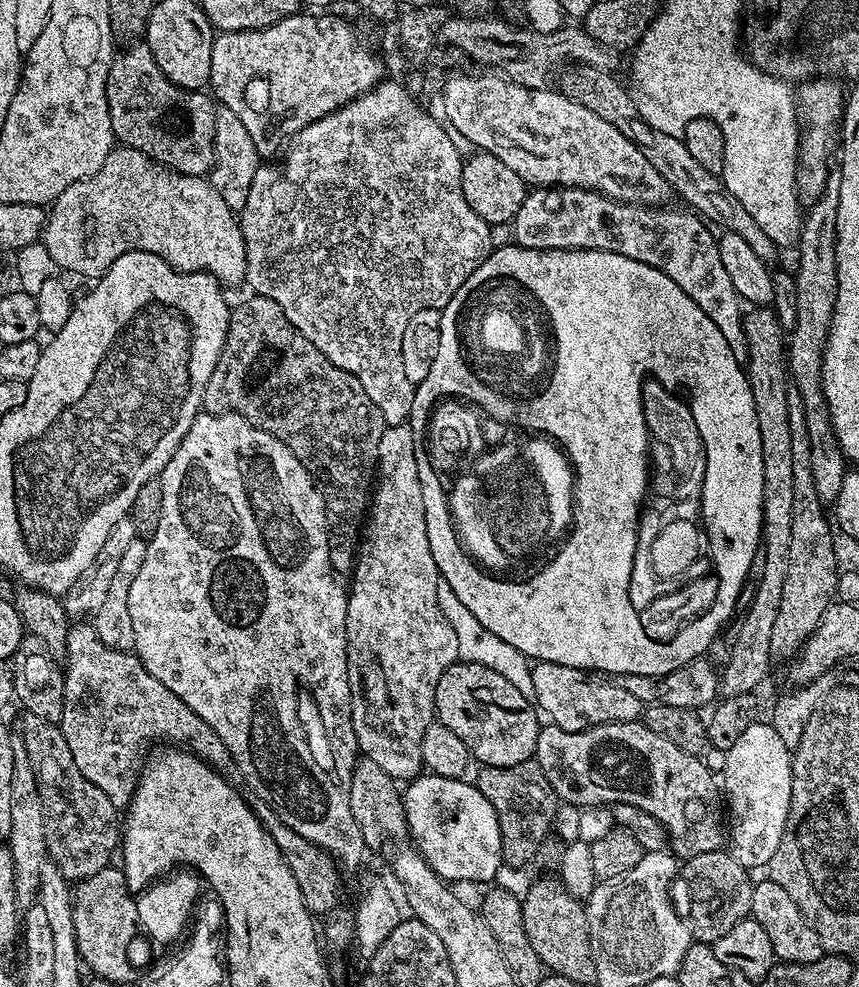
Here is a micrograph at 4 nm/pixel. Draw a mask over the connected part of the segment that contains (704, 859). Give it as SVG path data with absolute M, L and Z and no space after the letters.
M717 850L689 856L682 864L682 880L686 887L686 898L706 898L706 902L696 902L696 914L686 914L690 921L692 939L697 944L713 944L722 934L726 934L738 922L752 915L752 885L749 869L732 857L731 851Z

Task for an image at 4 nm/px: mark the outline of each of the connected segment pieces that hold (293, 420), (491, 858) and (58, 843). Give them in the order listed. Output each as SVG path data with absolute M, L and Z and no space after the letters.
M255 294L249 297L249 300L231 309L222 352L204 387L203 411L208 414L237 412L258 426L258 430L266 430L266 434L278 438L295 454L324 497L330 566L337 574L351 573L356 566L362 525L370 508L370 489L380 459L378 442L386 427L384 418L378 406L370 402L370 394L362 390L362 382L358 382L354 374L334 366L334 362L330 362L330 358L326 358L326 354L322 354L322 350L310 342L310 338L303 336L288 321L278 302Z
M421 774L403 789L404 817L408 823L408 832L413 836L415 847L436 875L445 882L452 880L489 880L495 881L502 867L500 858L500 831L494 806L476 789L475 784L454 782L450 778Z
M27 714L21 715L18 735L26 746L26 758L30 758L30 767L36 779L38 792L45 810L45 840L49 859L69 882L79 882L92 877L99 870L109 867L112 852L119 847L121 839L119 811L110 802L110 798L85 780L81 772L74 766L74 754L70 754L70 746L66 746L66 738L62 734L59 723L46 721Z

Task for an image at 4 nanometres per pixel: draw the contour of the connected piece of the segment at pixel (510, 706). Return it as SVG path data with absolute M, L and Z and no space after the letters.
M452 664L436 687L436 716L439 723L466 742L481 765L514 766L535 757L542 720L533 701L527 700L505 676L494 674L486 666Z

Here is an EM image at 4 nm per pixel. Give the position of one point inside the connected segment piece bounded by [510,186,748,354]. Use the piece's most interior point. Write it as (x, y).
(681, 244)

